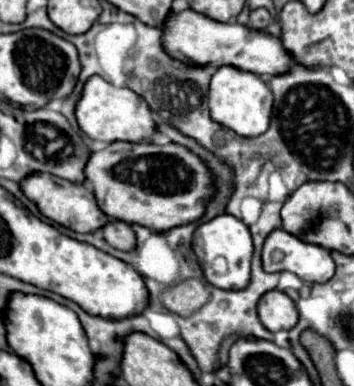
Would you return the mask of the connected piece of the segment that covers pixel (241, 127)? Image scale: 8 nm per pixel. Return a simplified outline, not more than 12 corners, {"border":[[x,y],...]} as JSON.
{"border":[[216,70],[212,120],[260,136],[272,118],[272,90],[258,74]]}

